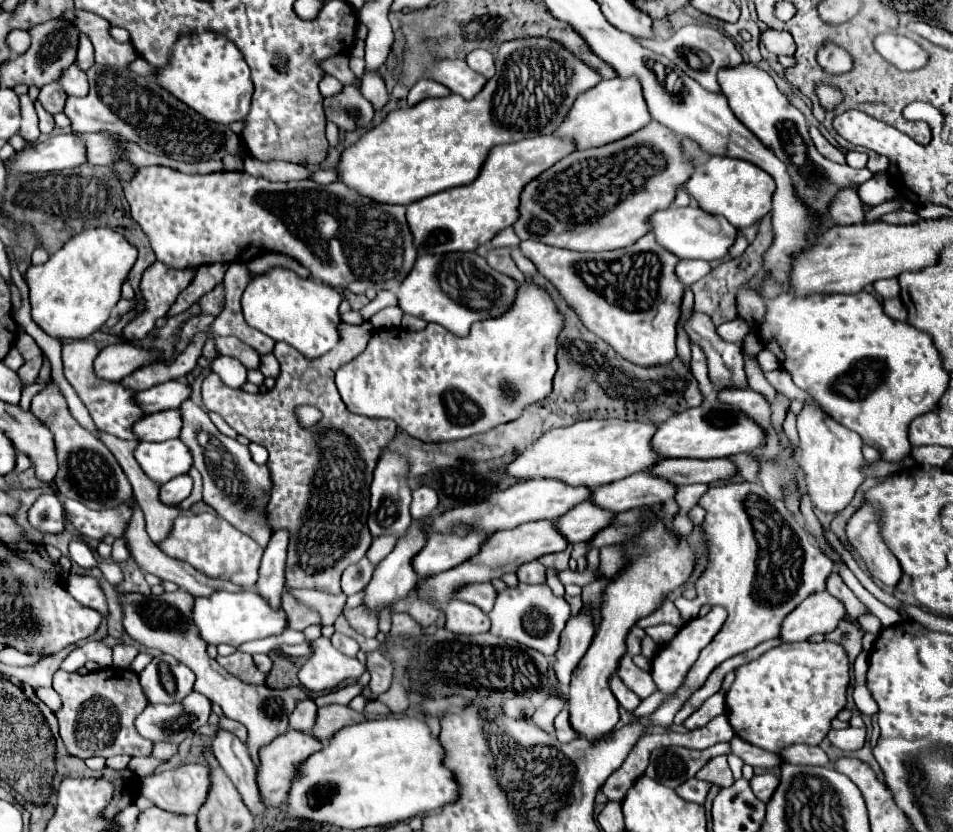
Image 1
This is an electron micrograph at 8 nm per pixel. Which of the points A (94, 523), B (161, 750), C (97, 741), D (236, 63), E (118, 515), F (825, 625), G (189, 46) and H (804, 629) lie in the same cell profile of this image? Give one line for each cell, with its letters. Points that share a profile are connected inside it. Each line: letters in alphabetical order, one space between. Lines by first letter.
A E
B
C
D G
F H

